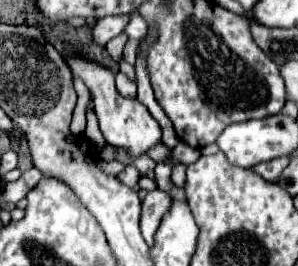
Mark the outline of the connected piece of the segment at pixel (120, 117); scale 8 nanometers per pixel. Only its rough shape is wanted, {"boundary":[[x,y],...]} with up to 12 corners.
{"boundary":[[70,54],[92,92],[100,130],[130,160],[162,142],[138,100],[126,100],[114,74]]}

